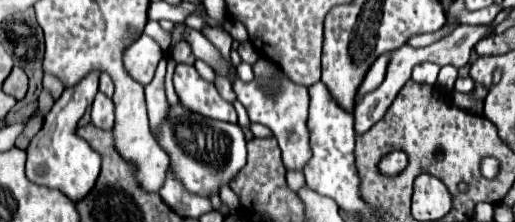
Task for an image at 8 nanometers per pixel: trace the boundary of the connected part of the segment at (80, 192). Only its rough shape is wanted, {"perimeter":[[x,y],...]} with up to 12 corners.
{"perimeter":[[98,75],[64,89],[30,141],[26,177],[80,201],[102,157],[76,135]]}

